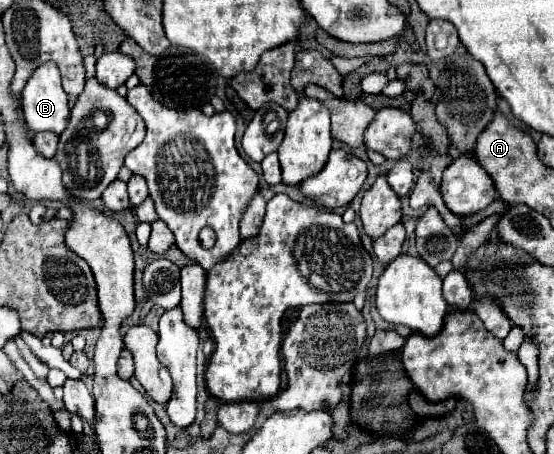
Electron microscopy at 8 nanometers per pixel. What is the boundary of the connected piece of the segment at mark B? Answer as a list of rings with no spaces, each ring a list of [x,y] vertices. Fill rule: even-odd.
[[[45,63],[31,75],[21,93],[21,103],[25,121],[33,133],[53,131],[61,135],[65,125],[69,125],[71,109],[55,63]]]

